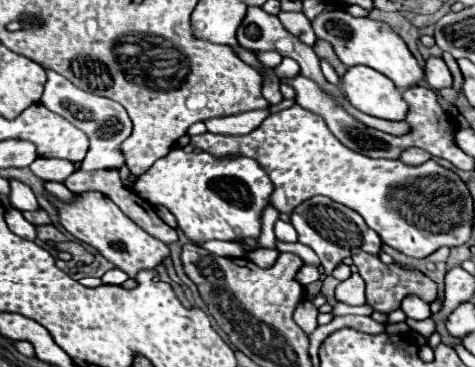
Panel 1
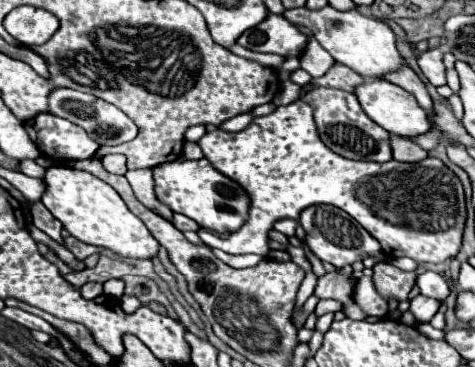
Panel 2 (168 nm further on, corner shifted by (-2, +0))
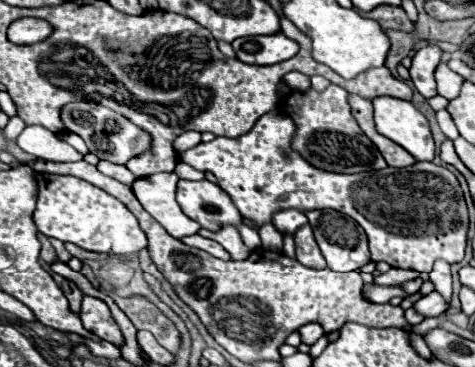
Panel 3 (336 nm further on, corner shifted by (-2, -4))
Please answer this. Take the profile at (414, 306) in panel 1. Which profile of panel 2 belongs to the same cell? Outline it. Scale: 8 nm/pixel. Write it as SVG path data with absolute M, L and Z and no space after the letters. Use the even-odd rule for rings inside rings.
M416 296L410 300L410 312L414 314L414 318L418 322L430 322L430 318L438 312L440 304L434 298L426 298L426 296Z

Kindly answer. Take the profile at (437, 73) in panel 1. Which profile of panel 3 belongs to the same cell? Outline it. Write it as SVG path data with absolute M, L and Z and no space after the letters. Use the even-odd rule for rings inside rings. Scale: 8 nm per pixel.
M428 44L424 48L420 48L414 58L412 58L412 66L410 66L410 78L416 86L416 90L424 96L424 98L432 98L436 96L436 80L434 80L434 70L440 62L442 50L436 44Z

